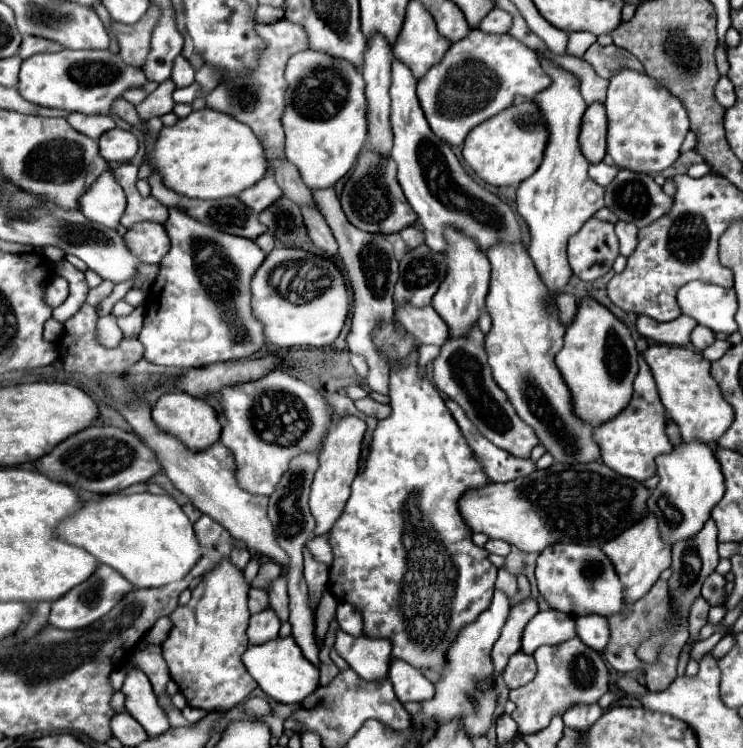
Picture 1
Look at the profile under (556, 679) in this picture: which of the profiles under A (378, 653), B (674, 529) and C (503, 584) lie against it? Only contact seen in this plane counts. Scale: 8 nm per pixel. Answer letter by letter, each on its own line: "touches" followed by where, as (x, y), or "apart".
A: apart
B: apart
C: apart

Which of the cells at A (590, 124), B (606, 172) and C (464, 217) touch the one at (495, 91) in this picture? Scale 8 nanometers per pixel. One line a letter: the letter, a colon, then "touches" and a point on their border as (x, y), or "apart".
A: apart
B: apart
C: touches (426, 120)

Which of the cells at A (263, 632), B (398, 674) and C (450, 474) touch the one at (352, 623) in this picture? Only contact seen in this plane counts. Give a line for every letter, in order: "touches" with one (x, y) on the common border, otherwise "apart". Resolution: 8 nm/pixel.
A: apart
B: apart
C: touches (358, 609)

